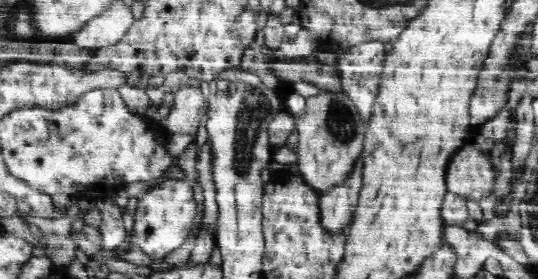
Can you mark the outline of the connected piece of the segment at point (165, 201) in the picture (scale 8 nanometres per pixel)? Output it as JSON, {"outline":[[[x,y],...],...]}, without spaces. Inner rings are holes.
{"outline":[[[167,180],[161,185],[151,187],[140,199],[134,217],[134,233],[141,251],[151,259],[162,259],[171,251],[179,249],[185,240],[193,218],[197,212],[194,199],[194,191],[191,183],[183,181]]]}

